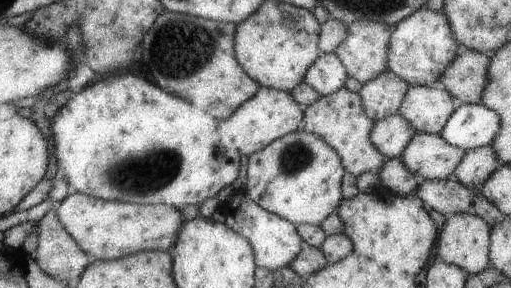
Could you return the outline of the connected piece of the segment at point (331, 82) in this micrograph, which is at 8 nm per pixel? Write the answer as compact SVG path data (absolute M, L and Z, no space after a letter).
M321 53L305 72L304 82L311 84L321 96L336 92L345 87L348 78L346 67L336 53Z

